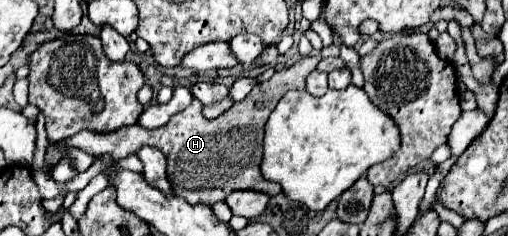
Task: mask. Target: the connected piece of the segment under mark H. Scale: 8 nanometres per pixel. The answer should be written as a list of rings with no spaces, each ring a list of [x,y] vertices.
[[[335,43],[322,48],[319,53],[303,57],[295,65],[285,67],[271,79],[255,85],[253,91],[243,101],[233,103],[229,111],[225,111],[221,117],[213,121],[207,121],[201,115],[201,103],[193,99],[189,107],[175,113],[165,125],[157,129],[143,129],[141,125],[133,125],[123,127],[121,131],[113,131],[113,135],[93,135],[91,131],[81,131],[65,139],[65,143],[73,143],[73,147],[81,147],[83,151],[89,151],[93,155],[107,153],[115,161],[125,159],[127,155],[139,151],[143,145],[153,145],[167,159],[167,179],[171,183],[173,193],[183,197],[191,205],[195,203],[213,205],[217,201],[223,201],[225,195],[237,189],[257,189],[273,197],[281,193],[281,187],[277,187],[277,183],[261,179],[259,171],[263,151],[263,125],[267,123],[267,117],[271,115],[279,99],[285,95],[285,91],[289,89],[305,91],[307,75],[317,67],[321,59],[327,57],[339,57],[339,47]]]

